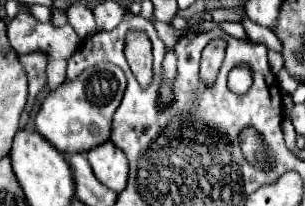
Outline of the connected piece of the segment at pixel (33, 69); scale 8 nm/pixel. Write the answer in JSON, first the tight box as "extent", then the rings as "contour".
{"extent":[19,51,47,127],"contour":[[[35,51],[35,53],[27,53],[27,55],[19,55],[19,61],[21,65],[25,67],[27,71],[27,79],[29,79],[29,103],[21,115],[21,127],[27,123],[27,117],[29,117],[29,109],[31,109],[31,103],[35,101],[35,97],[39,95],[39,91],[43,89],[43,85],[47,83],[45,81],[45,65],[47,65],[47,57],[41,53],[41,51]]]}

